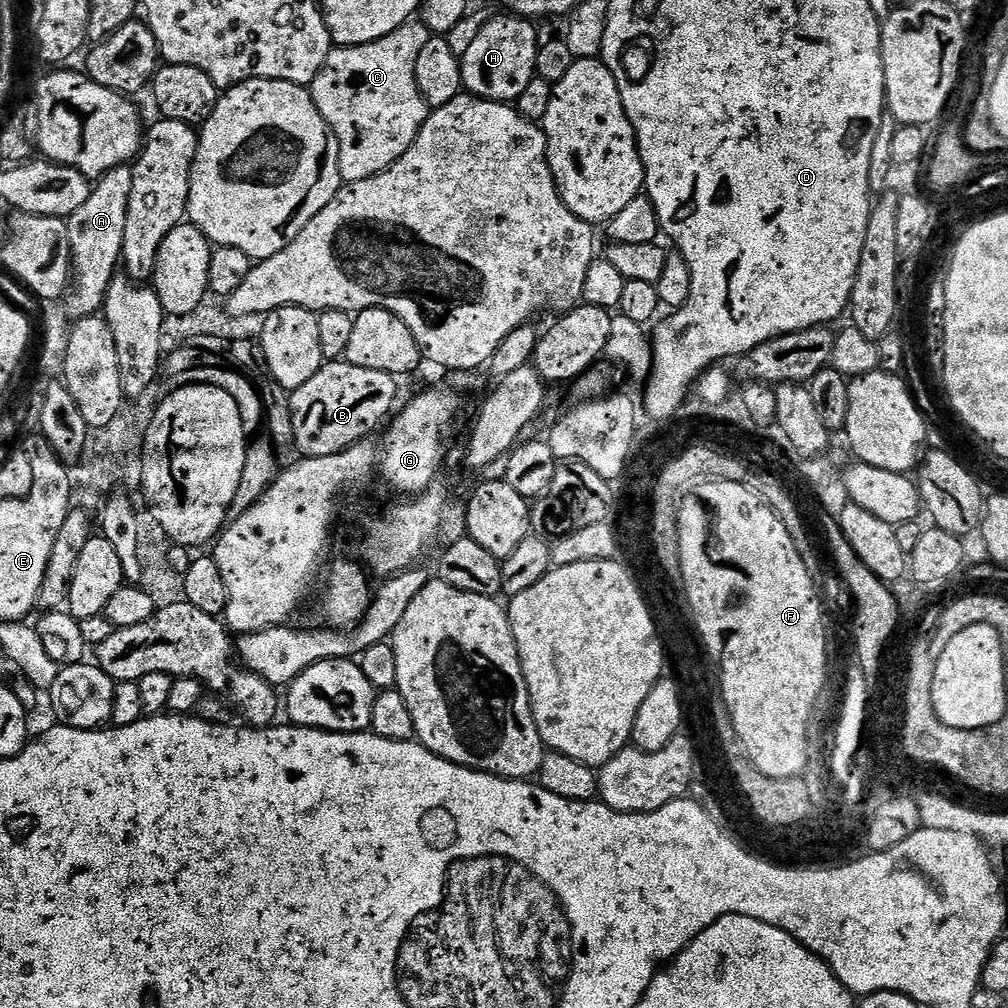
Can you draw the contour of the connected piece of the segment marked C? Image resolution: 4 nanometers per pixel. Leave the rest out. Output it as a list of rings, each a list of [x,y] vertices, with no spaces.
[[[413,18],[404,23],[398,30],[391,31],[385,38],[376,39],[372,43],[359,44],[356,47],[333,47],[332,53],[328,55],[326,62],[322,66],[322,70],[318,70],[318,74],[310,86],[312,101],[318,106],[322,118],[326,118],[326,122],[332,127],[332,134],[338,138],[338,146],[340,147],[340,178],[343,183],[362,182],[362,178],[374,178],[374,174],[382,174],[394,162],[398,162],[398,158],[402,158],[402,154],[406,154],[406,150],[410,150],[410,146],[416,140],[416,136],[419,134],[425,120],[427,120],[430,111],[428,104],[418,90],[418,78],[416,77],[418,54],[422,54],[423,47],[426,46],[430,39],[432,39],[432,35],[429,28],[418,18]]]

